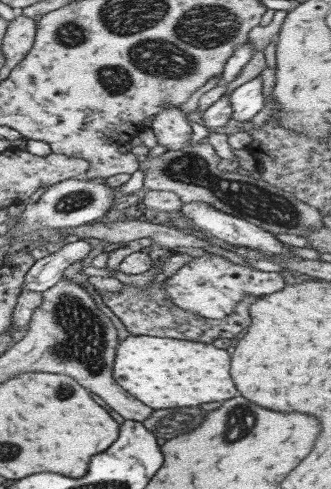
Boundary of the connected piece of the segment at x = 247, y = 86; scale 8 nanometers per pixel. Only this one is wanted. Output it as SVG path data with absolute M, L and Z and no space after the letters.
M260 75L241 84L229 94L231 103L230 119L237 123L249 122L253 115L263 107Z

